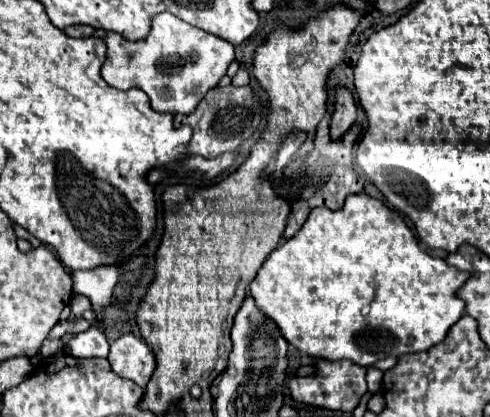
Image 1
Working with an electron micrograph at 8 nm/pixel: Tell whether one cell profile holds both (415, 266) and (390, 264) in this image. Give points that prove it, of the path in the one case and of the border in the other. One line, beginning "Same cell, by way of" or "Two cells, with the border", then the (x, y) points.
Same cell, by way of (405, 268)

